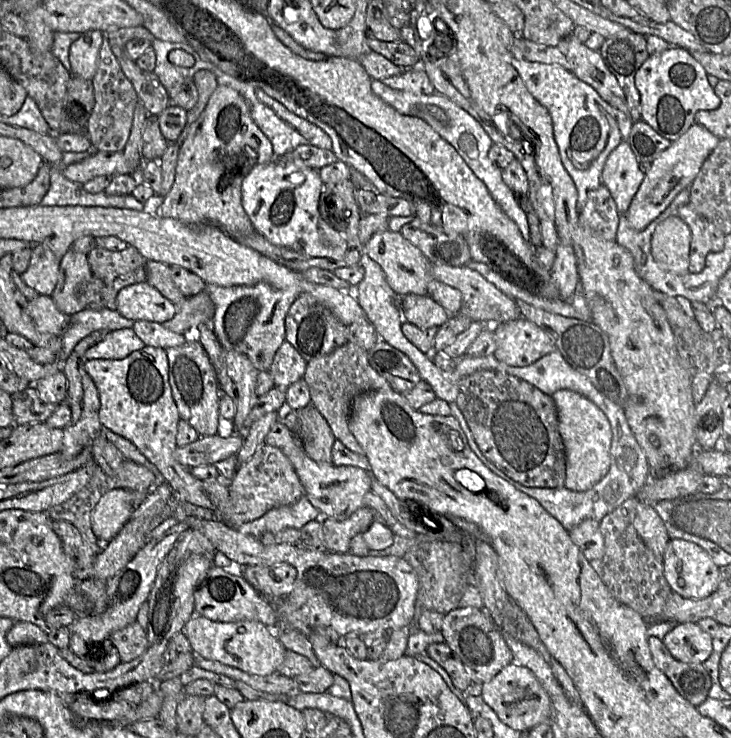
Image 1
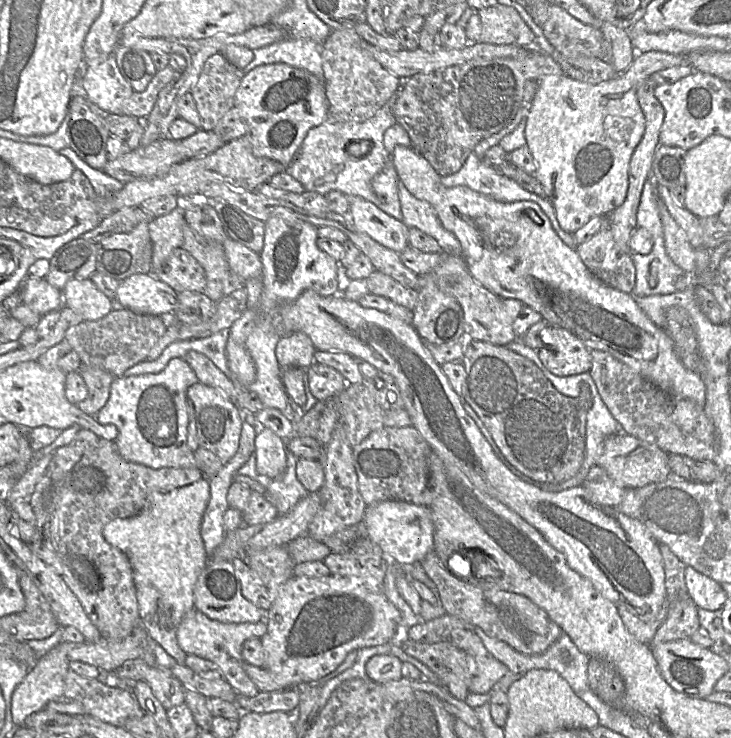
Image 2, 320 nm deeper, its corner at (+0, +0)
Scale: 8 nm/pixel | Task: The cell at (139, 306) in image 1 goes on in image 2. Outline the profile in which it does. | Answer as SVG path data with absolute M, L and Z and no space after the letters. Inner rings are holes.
M135 274L121 281L117 300L133 312L160 316L175 312L178 293L152 274Z

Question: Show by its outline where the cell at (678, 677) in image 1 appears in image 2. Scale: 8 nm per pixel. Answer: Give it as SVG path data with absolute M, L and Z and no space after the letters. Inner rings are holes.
M689 598L674 600L667 607L667 616L656 630L652 645L689 639L699 628L698 607Z

